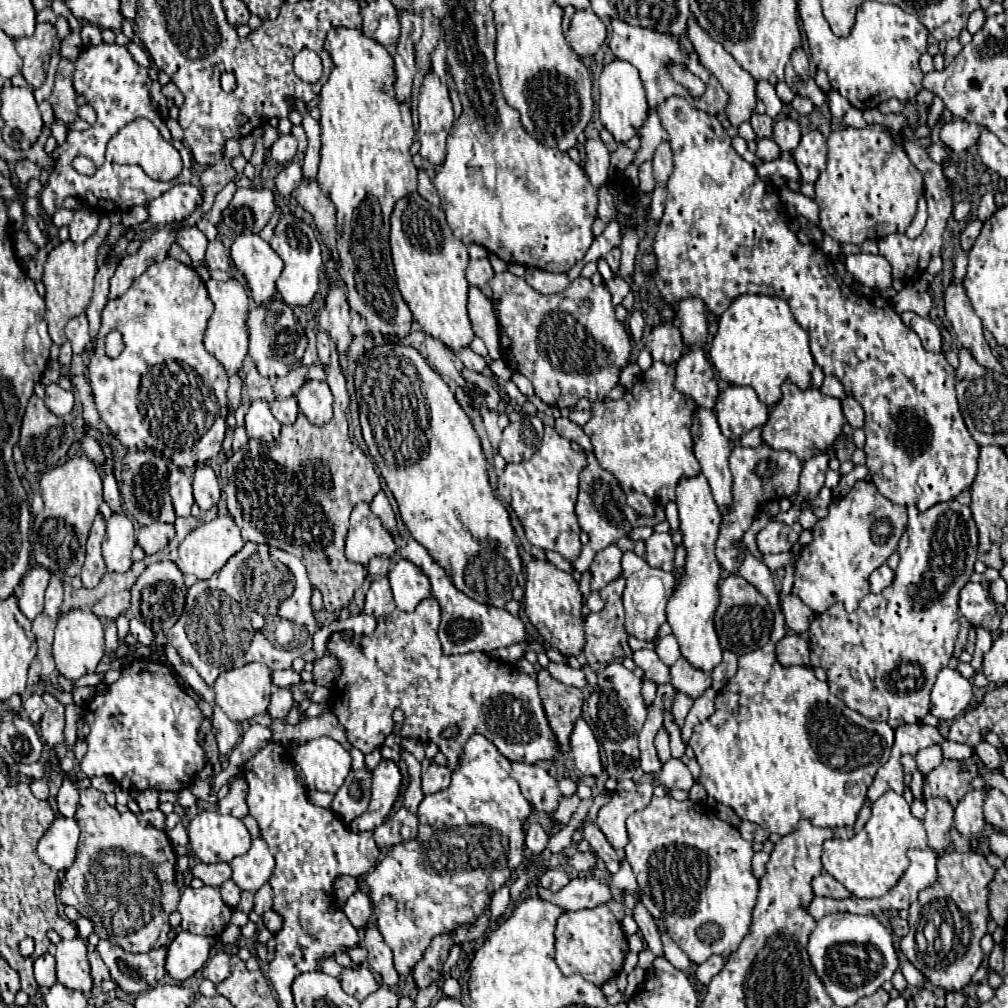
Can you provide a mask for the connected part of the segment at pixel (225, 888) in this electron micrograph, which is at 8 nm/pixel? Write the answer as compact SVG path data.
M231 879L225 881L219 889L221 889L221 897L223 897L223 901L225 901L231 909L235 909L237 903L239 903L239 893L241 893L241 889L239 889Z

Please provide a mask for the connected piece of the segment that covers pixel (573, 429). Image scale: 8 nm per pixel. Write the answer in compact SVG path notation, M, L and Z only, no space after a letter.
M567 417L555 419L555 429L557 429L557 433L561 433L561 437L579 443L579 447L581 447L583 451L593 451L593 449L591 449L591 441L589 441L589 437L585 435L583 427L577 425L577 423L573 423L571 419L567 419Z

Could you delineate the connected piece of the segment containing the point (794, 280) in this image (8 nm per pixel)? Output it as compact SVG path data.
M669 97L659 105L659 117L661 123L665 127L665 131L669 133L669 143L673 149L673 173L669 177L667 183L667 203L665 203L665 213L663 219L659 221L659 229L653 241L653 255L657 259L657 271L655 271L655 283L657 289L661 291L665 303L675 305L681 299L689 299L689 297L697 297L703 299L705 307L709 313L713 315L721 315L739 295L743 293L761 293L761 295L771 295L771 297L781 297L789 303L797 323L809 333L811 337L811 353L815 363L823 369L825 375L835 375L843 387L851 387L851 395L861 403L863 411L865 411L865 425L863 431L867 435L867 443L865 443L865 453L867 453L867 467L871 473L873 483L877 485L877 489L893 503L897 505L915 505L919 511L929 509L935 503L941 501L949 501L949 499L957 499L959 493L963 489L969 489L973 483L973 477L977 473L977 457L979 457L979 445L973 441L973 437L969 437L969 431L965 429L963 417L959 413L959 405L955 399L955 369L949 365L949 361L945 359L943 353L929 353L923 349L921 339L917 337L917 333L913 333L913 329L909 329L901 317L895 313L895 309L891 307L891 303L883 297L857 297L853 295L853 291L837 277L837 273L833 271L833 261L821 251L817 249L813 243L801 243L797 239L797 235L789 229L787 221L783 219L783 213L779 211L777 205L781 205L779 201L779 191L775 185L765 185L765 181L761 181L761 177L757 177L757 171L751 163L747 163L741 155L737 155L737 151L731 147L731 137L727 135L727 131L721 127L717 117L711 117L699 109L693 109L691 103L685 97Z

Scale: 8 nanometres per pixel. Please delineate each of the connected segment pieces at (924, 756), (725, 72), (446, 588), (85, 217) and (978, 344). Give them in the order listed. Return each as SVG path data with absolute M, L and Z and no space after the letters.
M931 745L929 749L921 749L921 753L915 755L915 761L917 761L917 767L923 775L927 775L929 771L933 771L941 761L943 761L943 753L941 753L941 747L939 745Z
M689 17L687 35L689 35L689 41L693 43L695 53L699 55L701 65L705 65L705 69L709 69L709 71L717 77L717 81L721 83L721 87L723 87L725 93L729 95L729 105L725 107L725 115L729 117L731 125L733 125L733 127L739 127L743 121L749 121L749 117L751 117L751 113L753 113L753 109L755 109L755 103L757 103L757 93L755 93L755 85L757 85L757 83L755 83L755 79L737 65L737 61L723 49L721 43L713 41L713 39L697 25L695 17Z
M413 539L407 541L407 545L403 545L399 549L399 553L401 553L403 559L409 559L413 565L417 565L429 577L429 581L431 581L433 597L441 605L439 641L441 641L441 647L443 647L445 655L473 653L473 651L491 653L495 649L509 647L509 645L521 641L527 635L525 625L523 625L523 621L519 617L513 617L505 609L497 609L497 607L491 607L491 605L477 603L475 599L471 599L465 593L461 593L459 589L455 589L455 585L449 581L447 573L429 557L429 553L417 541L413 541Z
M91 207L79 209L69 225L71 241L83 243L87 237L91 237L97 231L97 227L99 227L99 215Z
M951 283L945 289L945 313L947 319L951 321L959 343L971 351L971 355L975 357L975 361L987 369L995 369L1003 375L1007 375L1005 367L999 363L999 359L993 355L991 347L987 345L987 341L983 339L983 325L981 319L975 315L963 285L955 285Z

